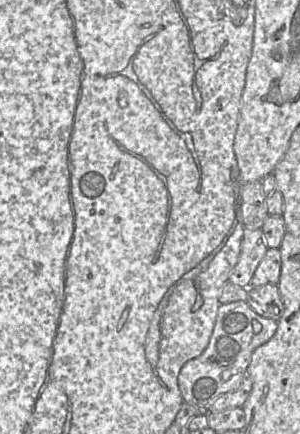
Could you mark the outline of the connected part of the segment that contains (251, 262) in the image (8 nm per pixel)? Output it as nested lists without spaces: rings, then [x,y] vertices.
[[[245,228],[239,260],[230,274],[229,283],[254,288],[250,286],[252,277],[268,249],[261,228]]]

